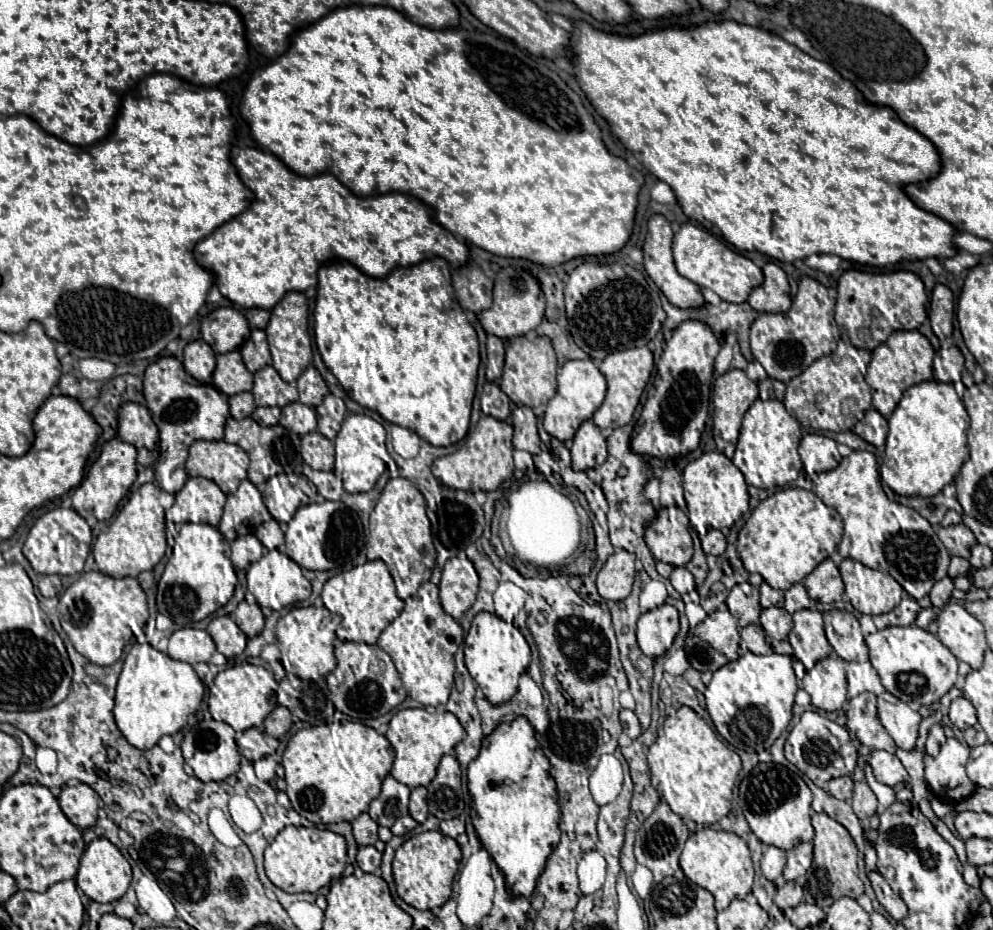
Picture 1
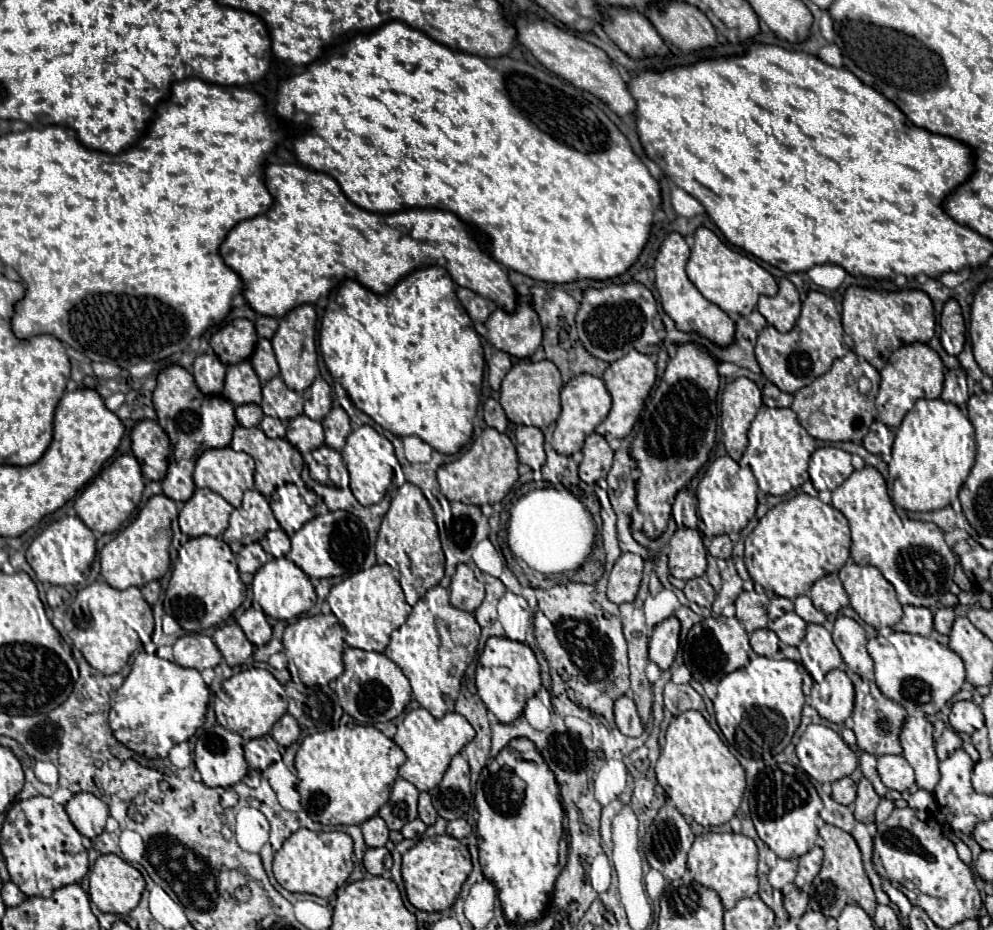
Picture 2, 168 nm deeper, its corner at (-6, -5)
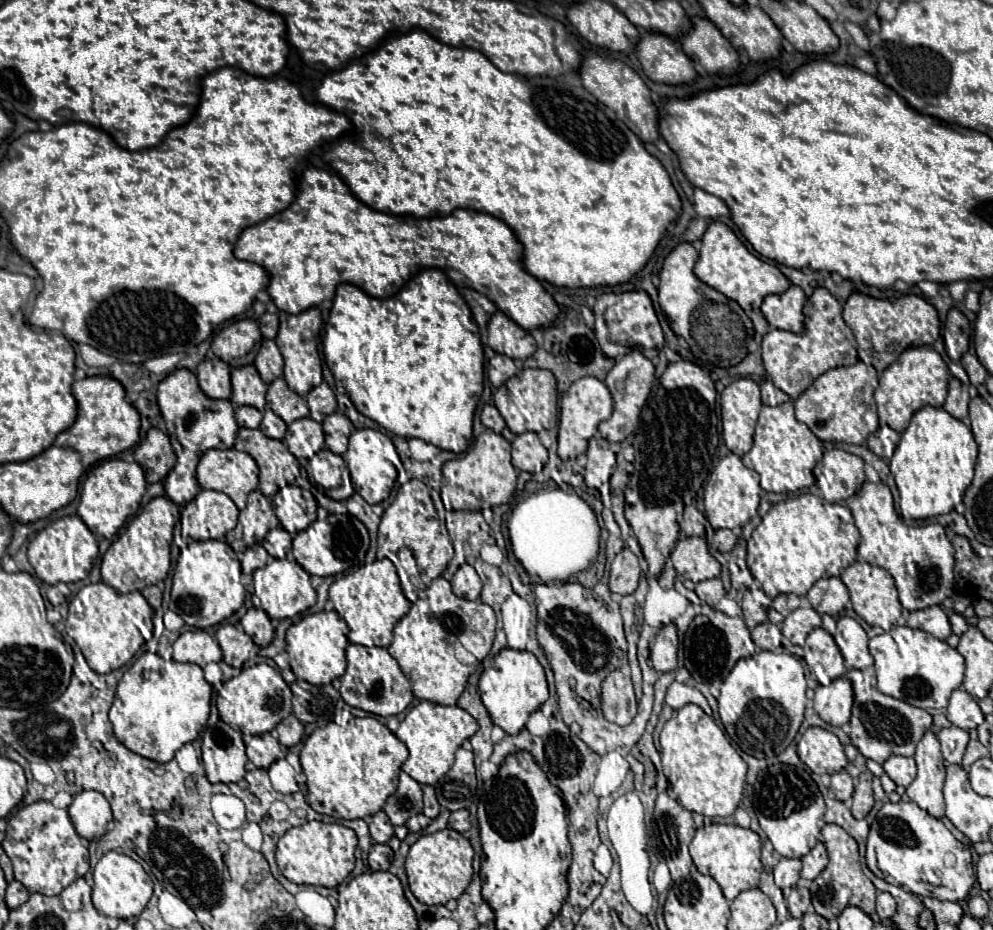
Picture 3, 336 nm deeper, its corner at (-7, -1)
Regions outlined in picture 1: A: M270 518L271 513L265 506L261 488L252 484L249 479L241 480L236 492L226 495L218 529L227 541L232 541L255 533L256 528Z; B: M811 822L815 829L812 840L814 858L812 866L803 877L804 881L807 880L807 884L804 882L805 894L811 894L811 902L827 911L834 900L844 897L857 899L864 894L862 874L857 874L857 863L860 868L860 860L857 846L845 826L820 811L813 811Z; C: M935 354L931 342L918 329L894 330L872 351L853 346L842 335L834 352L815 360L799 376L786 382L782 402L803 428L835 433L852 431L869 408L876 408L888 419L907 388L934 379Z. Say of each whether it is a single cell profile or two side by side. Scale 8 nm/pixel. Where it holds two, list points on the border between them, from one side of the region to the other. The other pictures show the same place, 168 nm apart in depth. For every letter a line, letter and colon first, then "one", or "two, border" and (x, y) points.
A: one
B: one
C: two, border (872, 351), (864, 375), (864, 379), (870, 388), (872, 406)

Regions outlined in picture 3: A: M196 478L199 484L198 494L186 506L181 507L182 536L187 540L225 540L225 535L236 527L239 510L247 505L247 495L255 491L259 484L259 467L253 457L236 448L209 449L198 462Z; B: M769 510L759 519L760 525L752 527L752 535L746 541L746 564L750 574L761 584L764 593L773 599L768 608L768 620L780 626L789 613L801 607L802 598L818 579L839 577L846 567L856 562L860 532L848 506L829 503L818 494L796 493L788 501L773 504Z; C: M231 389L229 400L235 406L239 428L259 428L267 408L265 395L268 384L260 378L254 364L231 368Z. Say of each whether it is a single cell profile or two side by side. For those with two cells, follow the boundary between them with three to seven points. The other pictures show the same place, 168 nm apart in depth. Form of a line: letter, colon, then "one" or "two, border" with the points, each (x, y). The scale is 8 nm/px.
A: two, border (201, 489), (208, 488), (223, 492), (238, 510)
B: two, border (802, 597), (792, 593), (783, 593), (778, 594), (774, 599)
C: two, border (235, 406), (249, 404), (262, 412)

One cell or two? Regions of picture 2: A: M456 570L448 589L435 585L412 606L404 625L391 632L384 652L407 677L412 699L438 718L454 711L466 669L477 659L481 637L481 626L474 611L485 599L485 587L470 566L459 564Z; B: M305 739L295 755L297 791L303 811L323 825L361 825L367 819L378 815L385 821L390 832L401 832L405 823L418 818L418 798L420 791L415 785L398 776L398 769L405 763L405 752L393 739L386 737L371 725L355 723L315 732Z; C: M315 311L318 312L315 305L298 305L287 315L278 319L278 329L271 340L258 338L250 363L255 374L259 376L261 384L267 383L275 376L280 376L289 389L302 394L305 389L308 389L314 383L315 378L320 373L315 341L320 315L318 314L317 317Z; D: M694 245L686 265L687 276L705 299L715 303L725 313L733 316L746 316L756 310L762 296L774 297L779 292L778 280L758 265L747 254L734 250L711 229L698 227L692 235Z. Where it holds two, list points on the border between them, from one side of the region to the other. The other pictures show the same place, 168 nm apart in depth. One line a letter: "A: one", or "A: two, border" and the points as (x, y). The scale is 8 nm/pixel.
A: two, border (448, 589), (449, 601), (454, 606), (473, 613)
B: two, border (398, 776), (392, 785), (388, 799), (380, 807), (377, 812), (378, 814)
C: two, border (271, 340), (270, 343), (280, 375)
D: one

